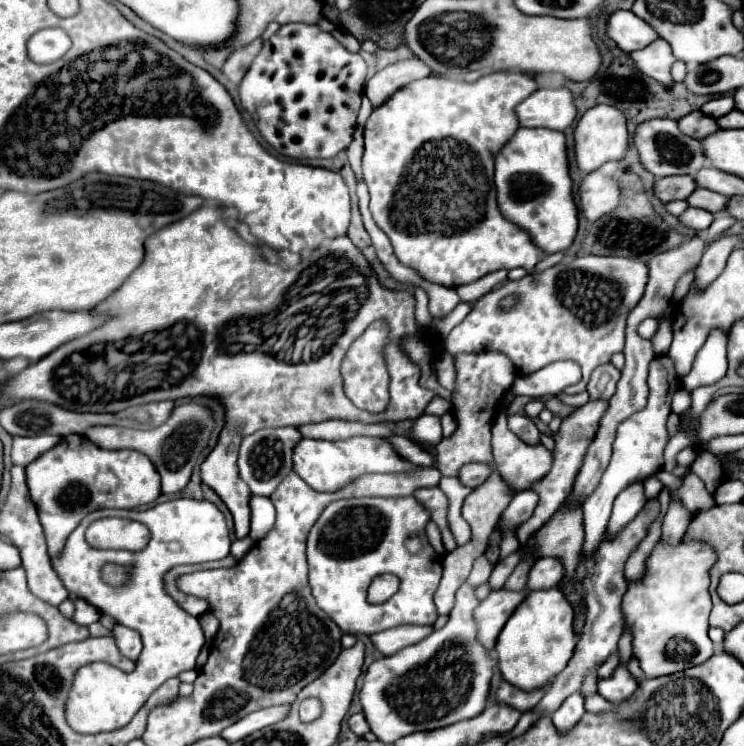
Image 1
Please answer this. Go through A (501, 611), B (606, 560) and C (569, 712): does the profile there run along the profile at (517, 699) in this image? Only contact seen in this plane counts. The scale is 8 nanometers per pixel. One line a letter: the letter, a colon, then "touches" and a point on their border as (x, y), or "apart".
A: apart
B: touches (539, 700)
C: apart

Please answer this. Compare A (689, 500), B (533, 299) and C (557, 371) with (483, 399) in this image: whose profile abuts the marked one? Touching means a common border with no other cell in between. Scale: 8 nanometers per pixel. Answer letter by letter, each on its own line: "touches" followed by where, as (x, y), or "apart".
A: apart
B: touches (495, 351)
C: touches (513, 381)

